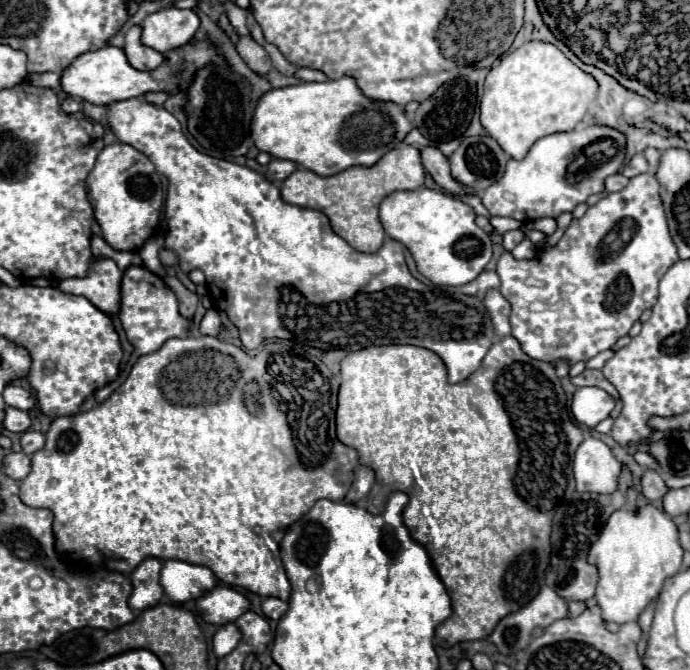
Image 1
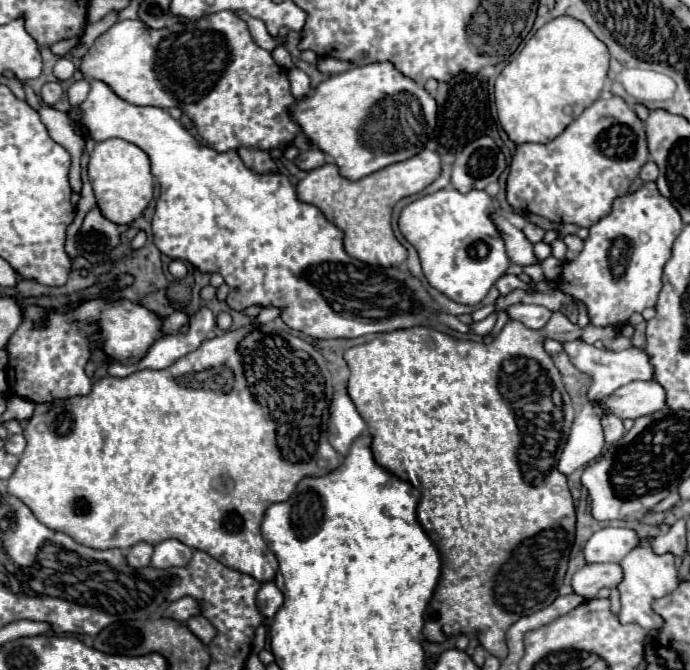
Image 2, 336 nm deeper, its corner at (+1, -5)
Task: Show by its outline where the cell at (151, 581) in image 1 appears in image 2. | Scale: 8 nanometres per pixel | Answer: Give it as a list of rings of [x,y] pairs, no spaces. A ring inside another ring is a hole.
[[[138,542],[134,544],[128,554],[126,554],[126,560],[130,562],[130,566],[134,568],[142,568],[142,566],[150,566],[150,558],[152,558],[152,544],[148,542]]]

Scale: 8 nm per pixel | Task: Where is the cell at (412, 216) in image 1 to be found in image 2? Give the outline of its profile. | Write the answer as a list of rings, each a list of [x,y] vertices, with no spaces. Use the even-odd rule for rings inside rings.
[[[442,188],[410,202],[400,214],[400,232],[416,248],[426,280],[458,304],[480,304],[510,266],[504,240],[492,222],[492,214],[498,210],[496,200],[484,190],[462,194],[454,188]]]

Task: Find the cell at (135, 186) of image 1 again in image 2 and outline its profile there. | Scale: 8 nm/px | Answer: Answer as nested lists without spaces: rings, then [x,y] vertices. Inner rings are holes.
[[[110,138],[98,142],[90,154],[88,178],[102,214],[116,224],[132,224],[154,196],[154,176],[150,172],[148,154],[132,142]]]

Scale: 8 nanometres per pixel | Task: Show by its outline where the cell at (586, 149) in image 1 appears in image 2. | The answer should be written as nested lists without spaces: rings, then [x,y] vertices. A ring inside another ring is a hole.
[[[598,98],[590,104],[558,138],[548,144],[520,144],[510,164],[506,180],[506,200],[512,208],[526,214],[540,214],[550,222],[570,222],[580,228],[590,228],[612,210],[614,198],[626,196],[632,180],[648,162],[648,144],[644,122],[620,98]]]

